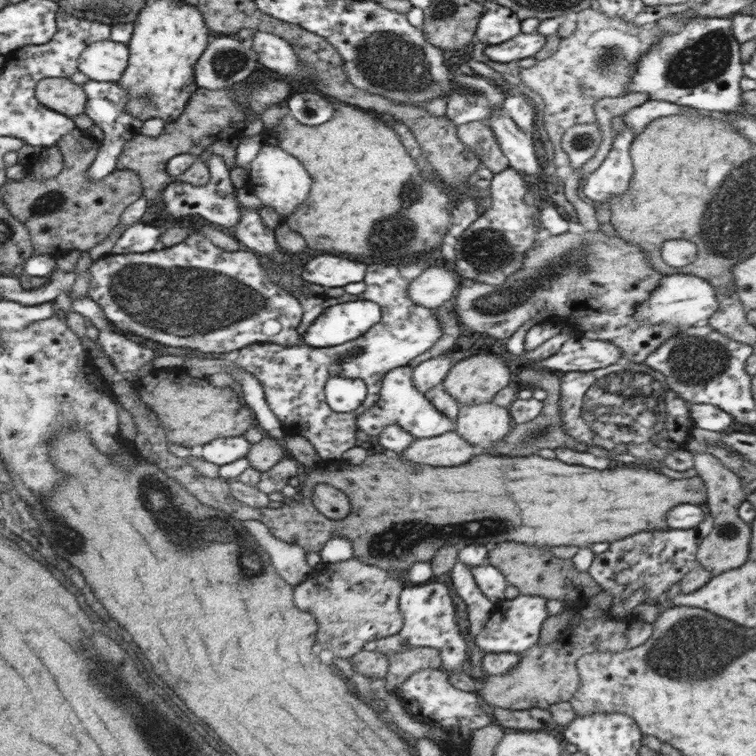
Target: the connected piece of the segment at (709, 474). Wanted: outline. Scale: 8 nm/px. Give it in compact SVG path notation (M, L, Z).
M692 452L694 457L694 468L706 485L707 506L710 516L713 518L713 528L710 534L702 540L696 559L700 566L709 570L712 577L742 566L748 560L749 547L751 546L751 525L743 522L738 516L738 506L746 501L746 495L740 485L740 477L726 468L716 456L708 452Z

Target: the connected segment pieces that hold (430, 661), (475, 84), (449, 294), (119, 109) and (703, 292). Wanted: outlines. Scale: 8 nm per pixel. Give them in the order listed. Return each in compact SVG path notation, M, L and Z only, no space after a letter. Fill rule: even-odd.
M412 648L404 652L397 652L389 657L390 673L386 676L386 690L397 694L400 685L412 673L426 668L441 668L442 654L434 648Z
M459 70L453 74L452 90L445 98L445 116L454 125L485 121L495 109L503 109L504 94L494 83L479 75L466 76Z
M430 266L408 286L408 297L414 303L436 310L453 299L464 281L450 267Z
M88 80L86 84L81 86L87 97L84 113L92 119L94 125L99 126L104 132L101 148L98 149L96 158L87 171L88 180L98 181L98 179L104 179L116 170L122 146L129 140L132 140L134 134L140 134L144 120L140 119L140 117L134 117L132 113L126 111L127 103L129 102L128 89L120 87L118 82Z
M678 272L671 275L663 275L660 286L650 294L648 300L638 304L637 318L640 321L650 321L652 325L662 323L674 323L684 328L704 324L720 308L720 297L716 289L698 275L682 274Z

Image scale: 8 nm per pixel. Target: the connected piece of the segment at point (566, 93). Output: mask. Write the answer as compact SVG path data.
M595 7L581 10L576 24L576 31L561 40L553 56L520 70L522 87L540 95L546 104L543 121L554 146L554 168L571 165L567 153L560 151L562 134L572 126L596 123L594 106L599 100L628 95L627 83L637 70L643 54L667 35L667 30L661 30L656 24L637 26L618 16L609 18L604 10Z

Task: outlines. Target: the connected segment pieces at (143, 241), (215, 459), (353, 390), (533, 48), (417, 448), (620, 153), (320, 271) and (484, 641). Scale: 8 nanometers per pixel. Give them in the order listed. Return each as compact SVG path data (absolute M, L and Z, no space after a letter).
M137 222L129 226L109 251L111 254L136 254L155 250L162 232L158 227Z
M240 435L215 438L212 442L201 446L198 452L204 460L222 466L246 457L246 454L250 452L250 446L253 446L253 444L248 442L244 435Z
M342 375L326 377L324 396L333 412L351 413L363 403L366 395L366 383L360 378L346 378Z
M519 33L502 44L488 45L484 54L494 62L510 63L520 61L521 59L534 57L546 43L546 36L537 33L523 34Z
M454 430L432 438L414 438L414 442L410 442L404 452L393 455L420 465L453 467L468 462L476 450L478 447Z
M628 124L624 125L622 132L616 133L612 148L600 168L582 181L582 192L593 202L608 205L612 196L622 196L630 186L634 168L629 148L636 134L630 130Z
M332 254L314 257L310 260L301 273L301 277L311 284L327 288L338 288L362 282L366 278L366 266L362 262L346 260Z
M518 595L516 598L505 598L491 614L483 632L475 636L475 643L488 654L522 654L538 643L542 624L550 614L546 608L547 599L534 595Z

